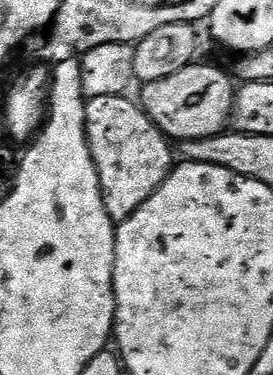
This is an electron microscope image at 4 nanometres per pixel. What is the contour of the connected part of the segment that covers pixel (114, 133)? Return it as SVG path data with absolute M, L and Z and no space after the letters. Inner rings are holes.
M93 97L86 102L86 106L87 146L97 167L105 211L111 216L112 221L118 223L132 217L141 207L141 203L148 201L159 190L161 183L165 183L173 168L170 149L172 146L142 108L138 104L130 105L123 97Z

